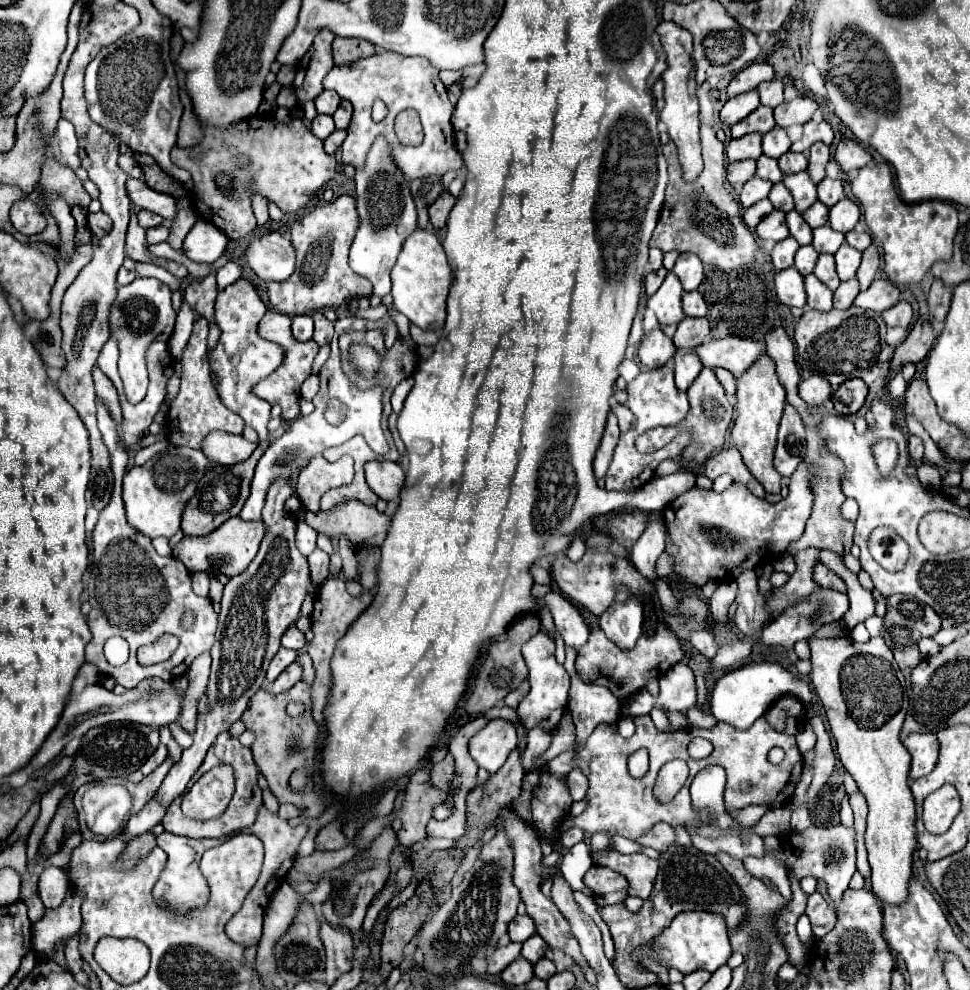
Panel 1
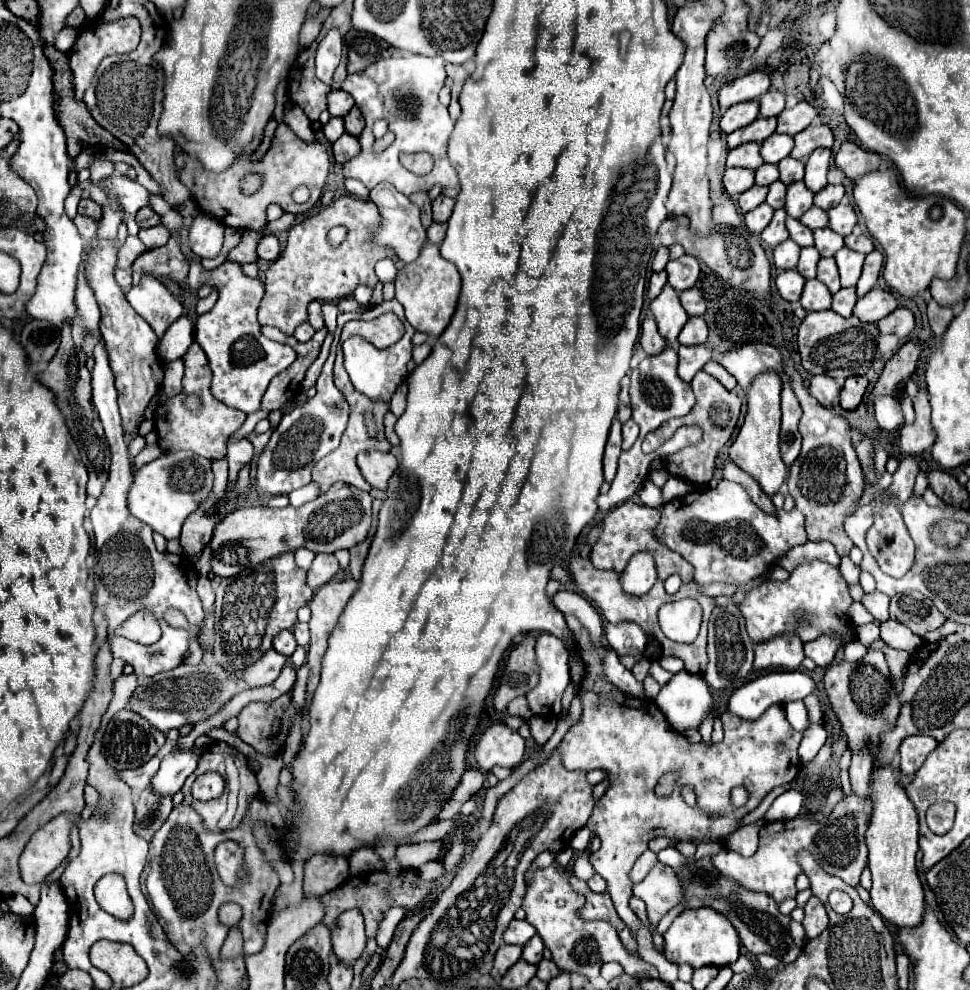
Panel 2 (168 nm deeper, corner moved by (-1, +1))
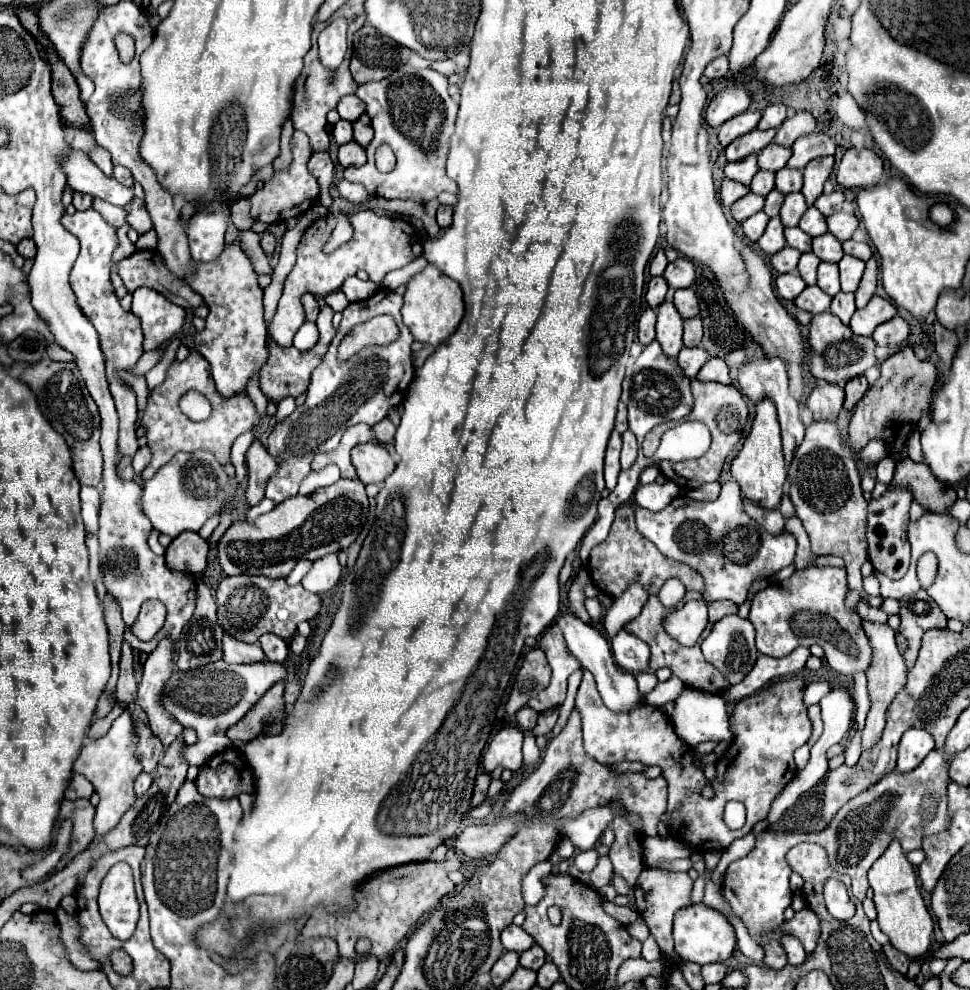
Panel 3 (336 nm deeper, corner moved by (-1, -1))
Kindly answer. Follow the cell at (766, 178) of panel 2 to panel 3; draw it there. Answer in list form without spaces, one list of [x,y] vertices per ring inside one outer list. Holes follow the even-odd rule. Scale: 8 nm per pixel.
[[[758,172],[750,184],[750,190],[754,194],[760,194],[760,196],[766,196],[770,190],[774,190],[774,174],[772,172]]]

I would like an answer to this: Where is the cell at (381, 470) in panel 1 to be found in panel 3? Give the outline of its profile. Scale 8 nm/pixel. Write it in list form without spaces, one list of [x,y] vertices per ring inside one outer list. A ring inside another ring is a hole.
[[[374,442],[354,446],[352,464],[364,484],[382,482],[396,468],[396,462],[390,458],[388,450]]]

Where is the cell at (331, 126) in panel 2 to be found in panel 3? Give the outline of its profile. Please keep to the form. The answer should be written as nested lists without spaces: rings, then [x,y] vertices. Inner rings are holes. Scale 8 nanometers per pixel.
[[[340,120],[340,122],[332,128],[332,136],[334,136],[334,140],[336,140],[338,144],[348,144],[348,142],[352,142],[352,138],[354,138],[352,124],[346,122],[346,120]]]

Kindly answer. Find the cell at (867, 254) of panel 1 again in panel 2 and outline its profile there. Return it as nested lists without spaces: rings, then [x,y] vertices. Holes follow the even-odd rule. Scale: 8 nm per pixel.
[[[872,250],[864,260],[864,270],[856,284],[858,296],[864,296],[876,284],[878,276],[880,276],[880,268],[882,268],[882,254],[878,250]]]

